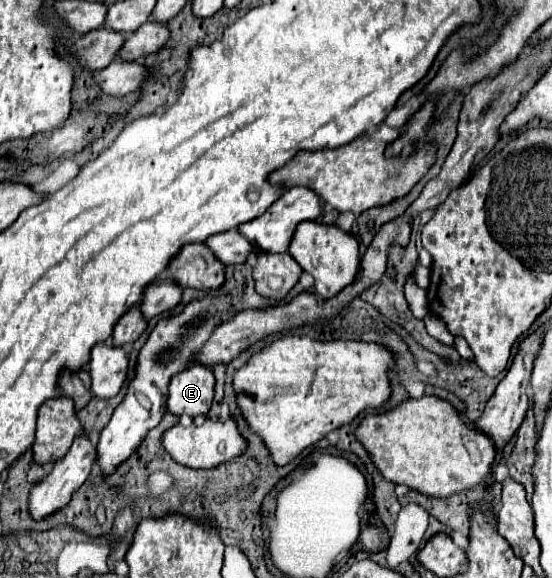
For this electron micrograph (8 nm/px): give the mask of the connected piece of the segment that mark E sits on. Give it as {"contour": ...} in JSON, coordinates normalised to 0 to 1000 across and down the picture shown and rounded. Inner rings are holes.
{"contour":[[[351,628],[315,649],[304,670],[304,711],[319,718],[373,718],[388,690],[388,645],[380,635]]]}

